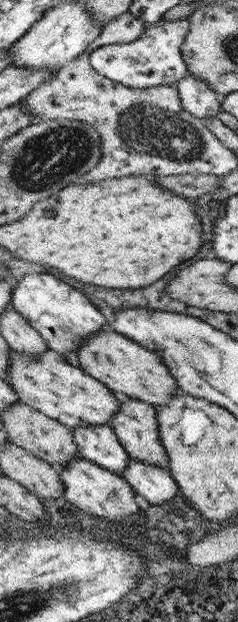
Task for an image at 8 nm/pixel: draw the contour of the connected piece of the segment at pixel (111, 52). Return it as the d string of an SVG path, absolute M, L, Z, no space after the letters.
M189 18L168 24L159 22L147 28L145 34L133 43L111 44L99 48L93 54L93 65L100 73L131 88L146 89L168 83L175 85L187 75L181 47L185 43L189 28L191 28Z

